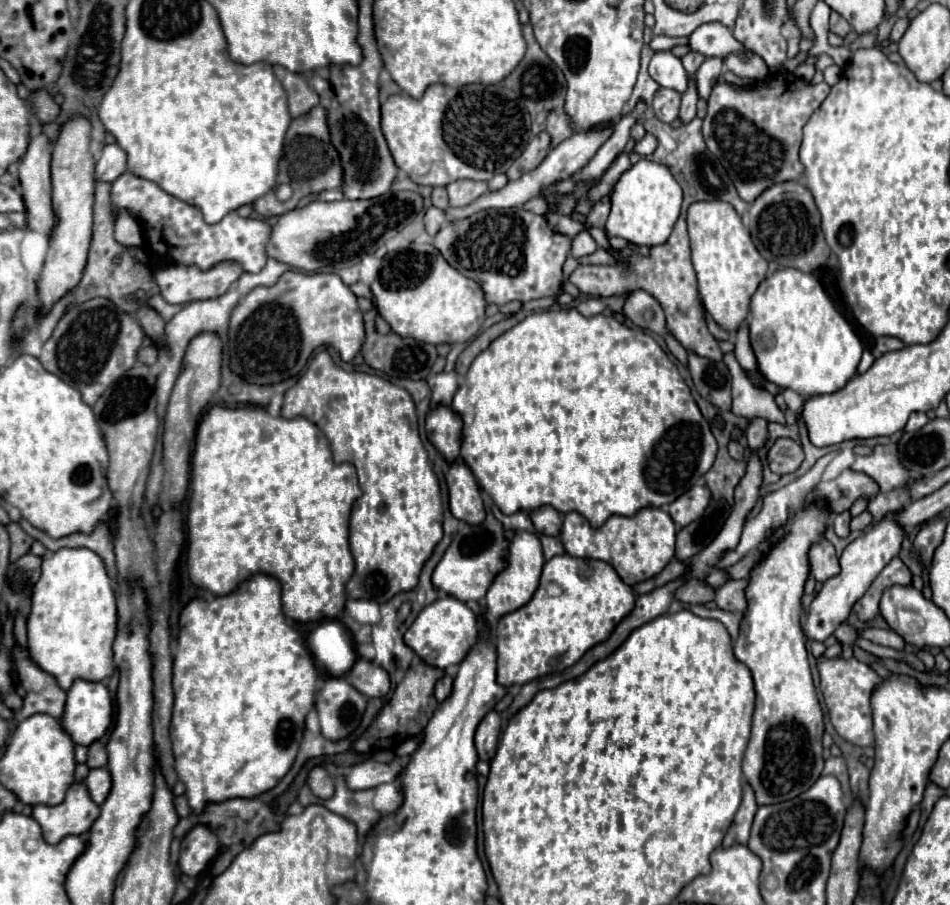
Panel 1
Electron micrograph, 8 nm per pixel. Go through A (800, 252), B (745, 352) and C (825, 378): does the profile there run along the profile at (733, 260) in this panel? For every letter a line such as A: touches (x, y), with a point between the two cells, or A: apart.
A: touches (755, 247)
B: touches (740, 326)
C: touches (753, 294)

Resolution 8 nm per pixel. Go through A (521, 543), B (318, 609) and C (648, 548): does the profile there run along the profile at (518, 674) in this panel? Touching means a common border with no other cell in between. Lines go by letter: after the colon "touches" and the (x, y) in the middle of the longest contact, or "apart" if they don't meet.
A: touches (529, 599)
B: apart
C: touches (605, 562)

